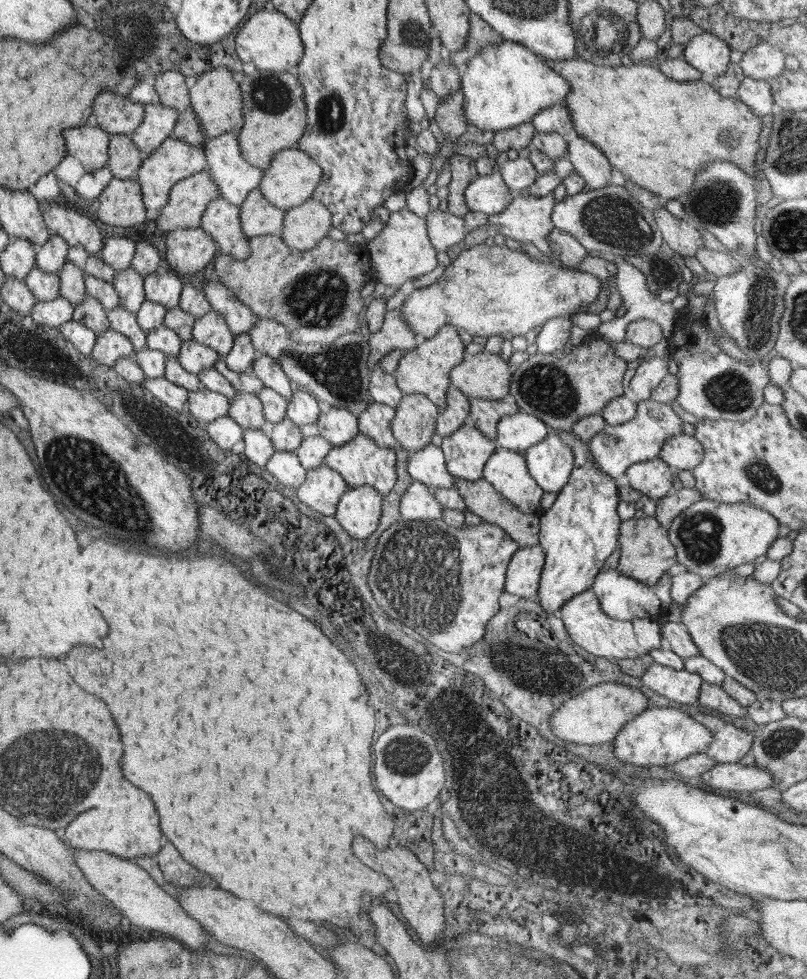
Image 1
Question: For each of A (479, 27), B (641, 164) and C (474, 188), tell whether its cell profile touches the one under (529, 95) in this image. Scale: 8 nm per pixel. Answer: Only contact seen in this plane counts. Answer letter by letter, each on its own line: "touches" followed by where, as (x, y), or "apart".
A: touches (484, 46)
B: touches (559, 75)
C: apart

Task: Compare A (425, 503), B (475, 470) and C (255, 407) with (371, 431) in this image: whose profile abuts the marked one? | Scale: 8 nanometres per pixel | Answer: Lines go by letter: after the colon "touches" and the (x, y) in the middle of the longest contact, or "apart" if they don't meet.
A: apart
B: apart
C: apart

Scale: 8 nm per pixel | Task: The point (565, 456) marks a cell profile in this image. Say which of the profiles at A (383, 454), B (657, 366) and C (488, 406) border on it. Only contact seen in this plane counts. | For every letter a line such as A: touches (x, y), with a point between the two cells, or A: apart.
A: apart
B: apart
C: apart

